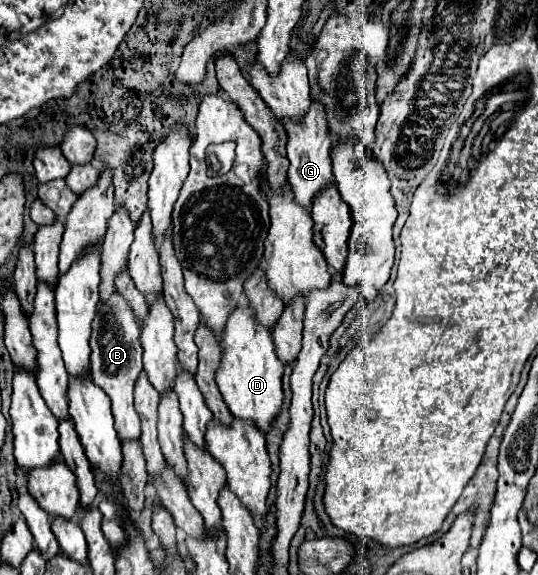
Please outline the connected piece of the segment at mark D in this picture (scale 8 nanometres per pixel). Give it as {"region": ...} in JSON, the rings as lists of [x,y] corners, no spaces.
{"region":[[[240,304],[226,322],[220,346],[222,346],[222,364],[216,372],[216,382],[224,396],[226,406],[230,408],[234,418],[248,420],[254,426],[258,426],[258,430],[268,434],[284,404],[284,390],[282,390],[284,366],[276,358],[270,332],[254,320],[252,310],[248,306]]]}

